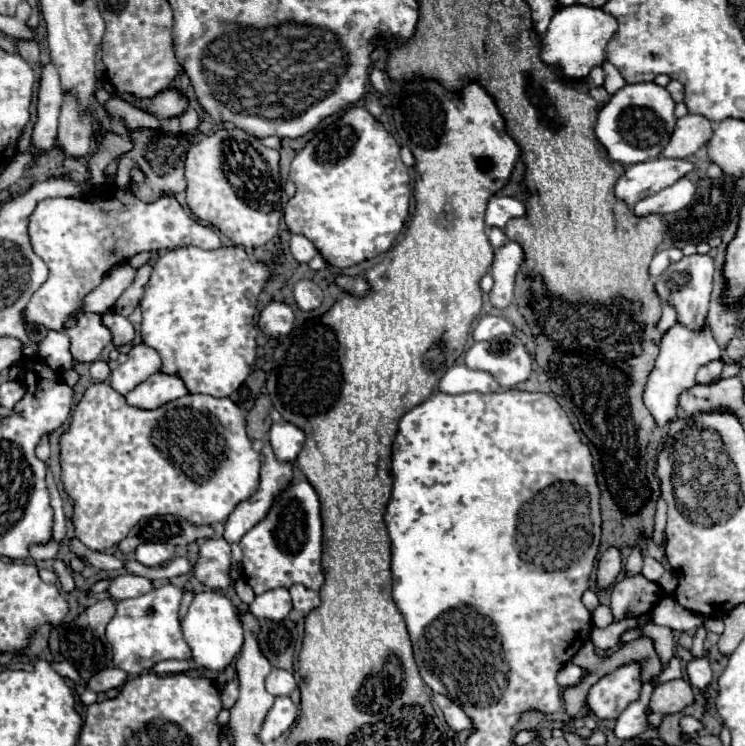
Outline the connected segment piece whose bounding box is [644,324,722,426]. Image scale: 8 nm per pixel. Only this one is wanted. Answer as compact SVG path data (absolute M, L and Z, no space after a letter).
M674 324L668 334L662 338L660 354L656 358L656 366L648 376L648 384L644 390L644 404L654 416L658 426L666 426L670 420L678 416L678 398L684 390L692 388L696 384L696 372L700 366L718 360L722 354L722 348L714 342L710 328L706 326L706 332L686 332L680 324Z

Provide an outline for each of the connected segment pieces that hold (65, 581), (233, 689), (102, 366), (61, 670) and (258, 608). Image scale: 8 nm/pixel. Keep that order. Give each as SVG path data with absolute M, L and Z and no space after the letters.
M56 559L54 561L53 568L58 575L62 592L70 594L70 592L75 589L76 585L71 570L69 571L69 566L66 565L63 561Z
M232 680L232 682L228 682L226 688L222 690L222 706L224 706L226 710L230 710L230 708L236 704L236 700L238 700L238 682Z
M100 360L92 362L90 376L92 376L94 380L98 380L98 382L106 382L108 376L110 376L110 366L108 366L108 362L100 362Z
M68 661L52 662L52 668L54 668L60 676L69 678L72 681L76 681L79 678L78 671L72 664L68 664Z
M276 588L256 596L250 604L250 612L260 620L284 620L292 610L292 600L286 588Z

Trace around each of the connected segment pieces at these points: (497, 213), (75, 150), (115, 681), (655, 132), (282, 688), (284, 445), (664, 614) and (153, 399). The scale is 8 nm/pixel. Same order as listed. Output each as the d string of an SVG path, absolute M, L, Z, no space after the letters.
M494 196L488 202L486 210L486 224L504 228L508 220L514 218L514 200L508 200L508 196Z
M66 94L58 126L58 144L66 156L84 158L92 152L90 120L90 112L80 112L74 96Z
M106 668L88 680L88 688L94 692L108 692L112 688L120 688L126 682L126 678L128 678L126 672L118 668Z
M654 82L626 84L600 110L600 120L596 124L596 138L606 148L610 160L630 166L658 158L662 148L668 144L672 136L674 124L676 124L674 100L666 88Z
M274 668L266 678L266 690L274 696L288 696L296 688L296 680L292 672Z
M290 422L272 424L270 442L280 462L294 462L304 444L304 432Z
M662 596L660 598L660 602L656 604L656 610L652 614L652 620L660 626L668 626L668 628L678 630L678 632L698 628L704 622L702 616L682 608L672 596Z
M156 372L146 382L138 384L130 394L126 394L126 402L140 410L156 410L186 394L186 386L182 380L178 380L178 376L162 376Z

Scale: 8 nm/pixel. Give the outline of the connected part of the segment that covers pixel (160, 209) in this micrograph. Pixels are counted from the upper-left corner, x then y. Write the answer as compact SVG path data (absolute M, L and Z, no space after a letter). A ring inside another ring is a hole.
M116 190L112 200L106 196L92 196L90 200L46 198L30 216L30 238L34 252L50 268L48 280L34 292L24 316L28 322L42 324L50 330L60 330L70 336L72 356L78 362L96 360L106 344L110 344L110 330L102 328L98 314L78 316L78 326L66 330L66 318L82 304L82 298L94 290L102 278L130 256L150 250L174 250L180 246L198 246L202 250L220 248L218 234L194 220L172 196L160 198L154 204L140 202L130 192Z

